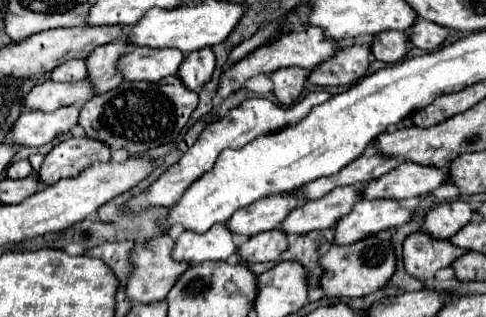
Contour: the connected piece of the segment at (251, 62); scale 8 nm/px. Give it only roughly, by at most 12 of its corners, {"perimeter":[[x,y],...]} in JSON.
{"perimeter":[[322,28],[284,34],[228,68],[218,98],[284,66],[316,68],[342,48]]}

